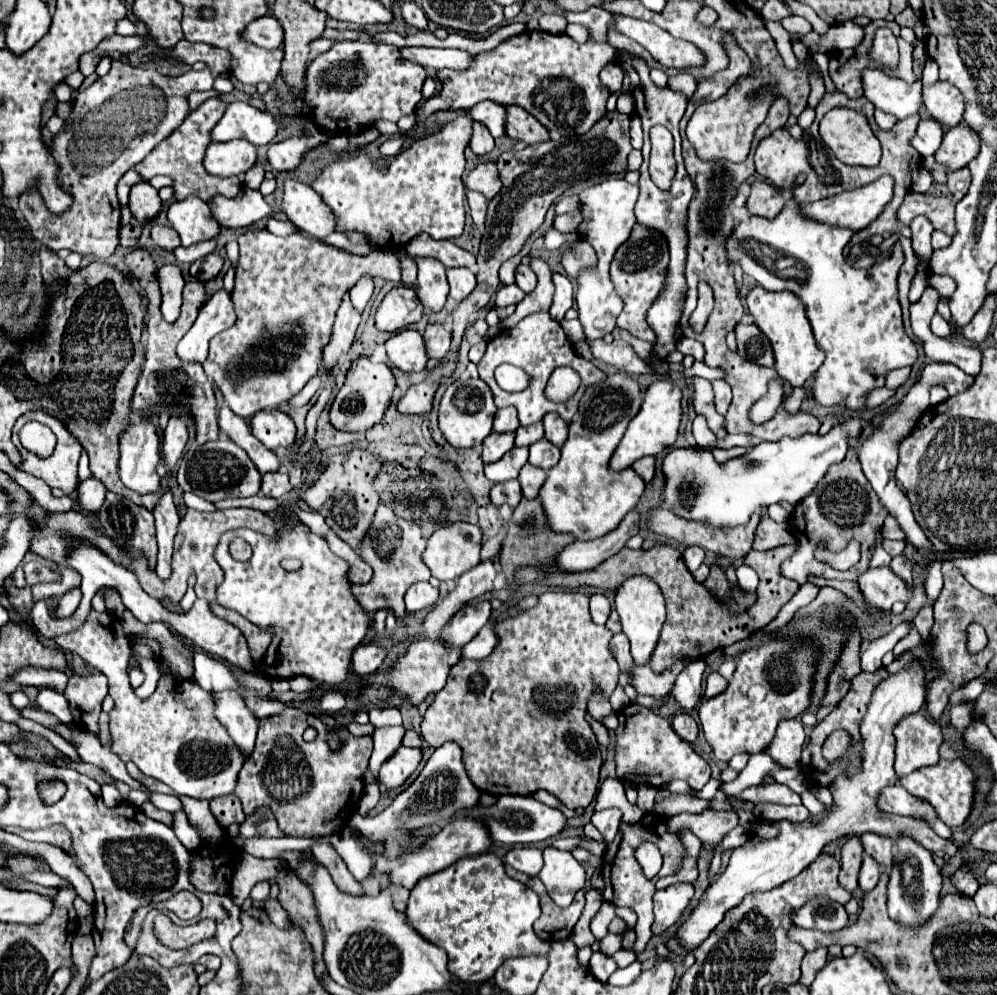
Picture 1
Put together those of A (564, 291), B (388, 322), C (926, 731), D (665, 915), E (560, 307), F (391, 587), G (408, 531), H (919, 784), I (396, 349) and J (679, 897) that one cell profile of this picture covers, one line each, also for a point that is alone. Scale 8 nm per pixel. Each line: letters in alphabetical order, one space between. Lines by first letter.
A E
B
C
D J
F G
H
I

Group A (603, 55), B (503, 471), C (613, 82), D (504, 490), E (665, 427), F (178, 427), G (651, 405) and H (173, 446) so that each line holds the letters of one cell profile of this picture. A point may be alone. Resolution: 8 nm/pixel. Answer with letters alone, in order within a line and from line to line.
A
B
C
D
E G
F H

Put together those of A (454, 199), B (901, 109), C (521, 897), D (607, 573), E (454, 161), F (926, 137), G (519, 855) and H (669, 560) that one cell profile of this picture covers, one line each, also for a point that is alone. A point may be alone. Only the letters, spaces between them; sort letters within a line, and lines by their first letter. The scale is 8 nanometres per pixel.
A E
B
C
D H
F
G

